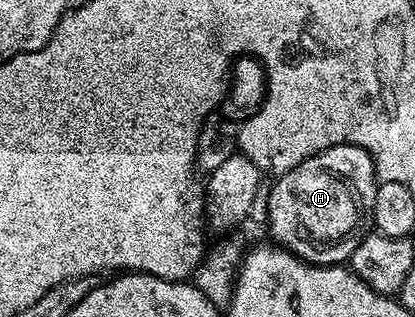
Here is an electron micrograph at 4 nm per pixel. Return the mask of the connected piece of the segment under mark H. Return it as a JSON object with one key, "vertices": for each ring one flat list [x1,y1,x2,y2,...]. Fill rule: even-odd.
{"vertices":[[336,145,308,157,299,167,280,174,272,182,267,228,274,242,288,253,294,253,307,265,339,265,348,262,349,256,363,243,371,231,375,195,377,194,377,172,371,155,358,145]]}

